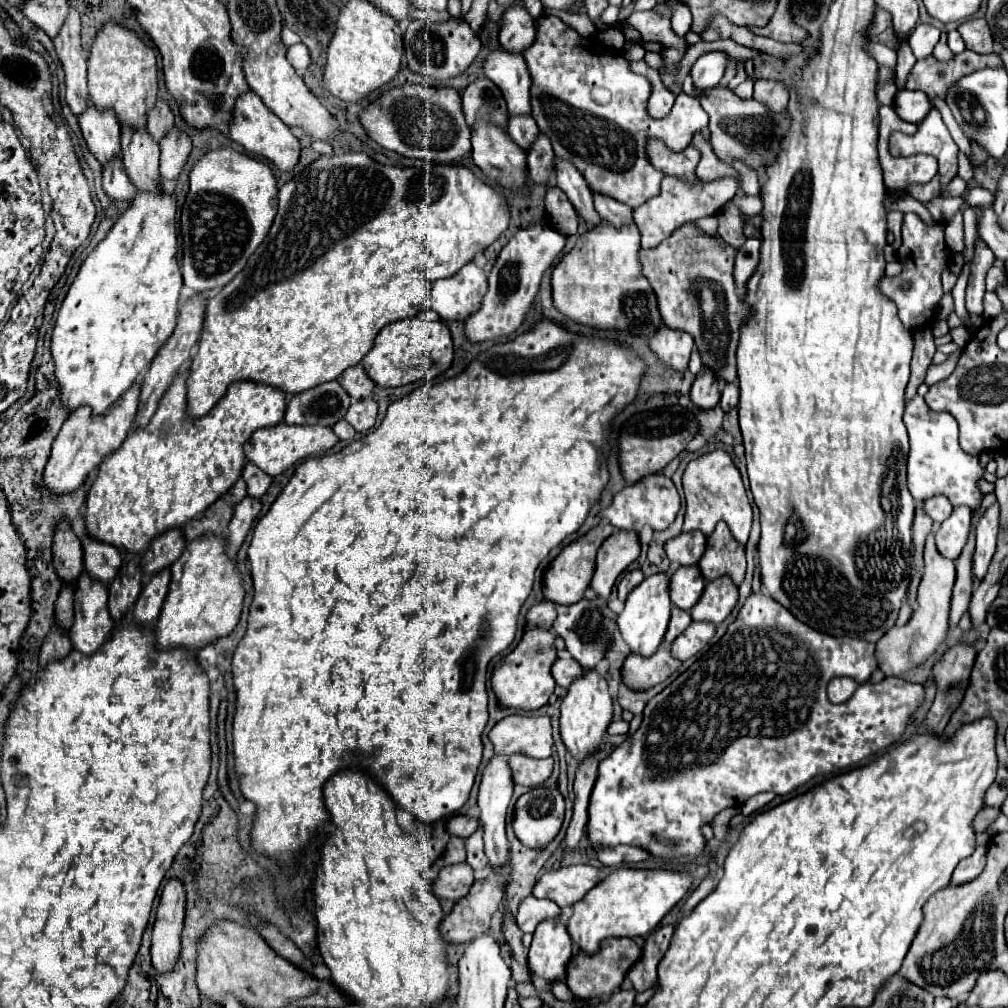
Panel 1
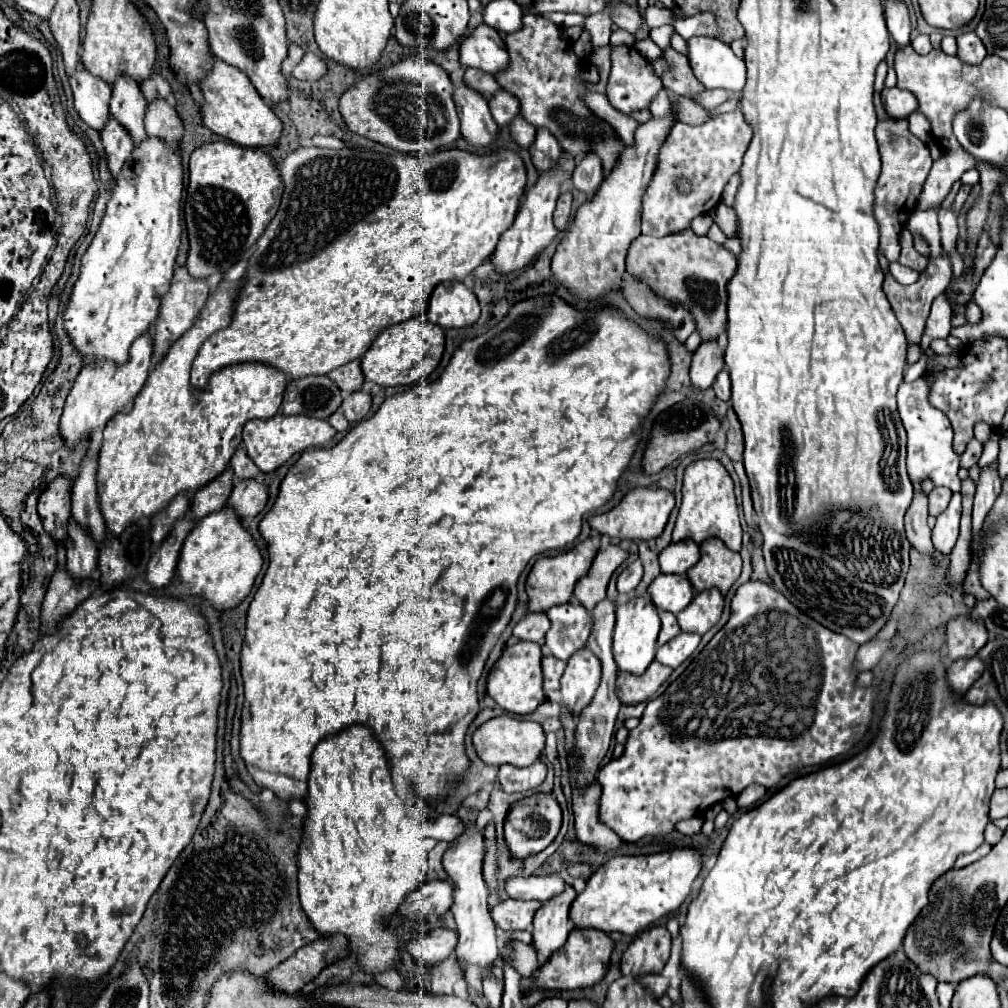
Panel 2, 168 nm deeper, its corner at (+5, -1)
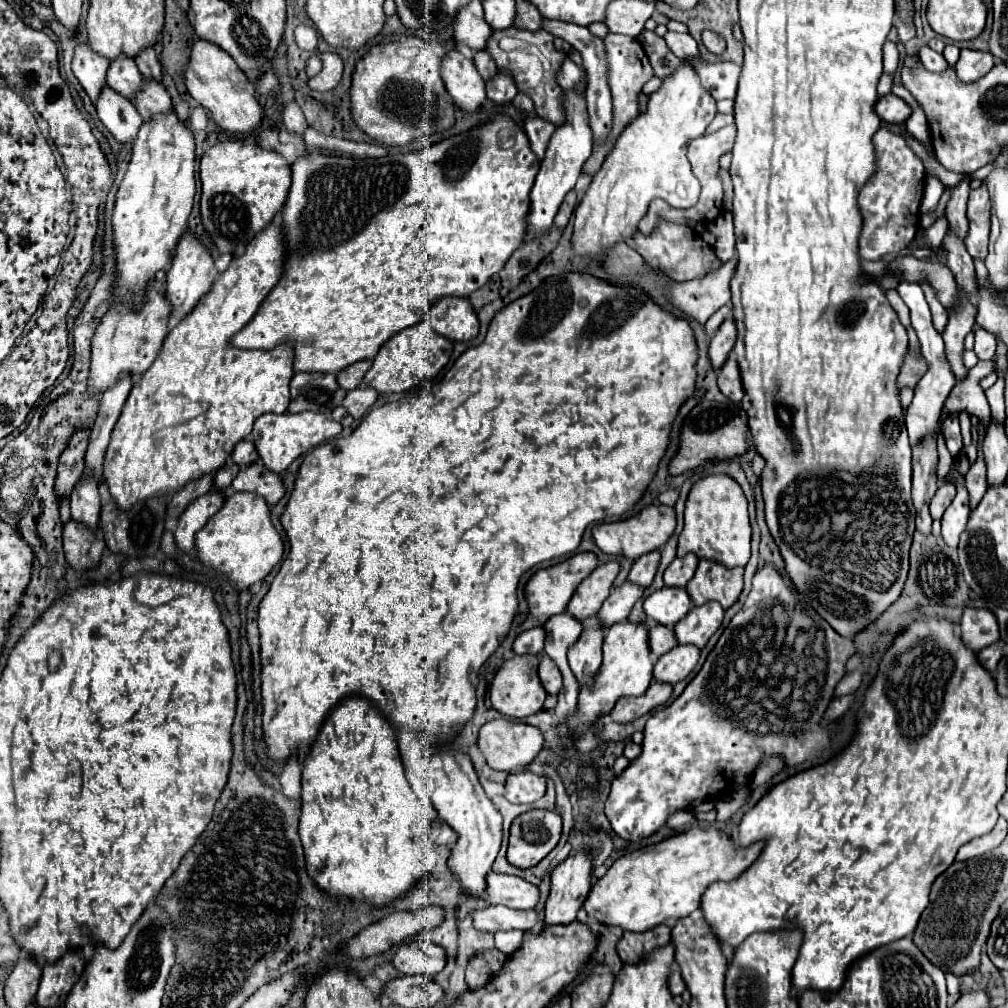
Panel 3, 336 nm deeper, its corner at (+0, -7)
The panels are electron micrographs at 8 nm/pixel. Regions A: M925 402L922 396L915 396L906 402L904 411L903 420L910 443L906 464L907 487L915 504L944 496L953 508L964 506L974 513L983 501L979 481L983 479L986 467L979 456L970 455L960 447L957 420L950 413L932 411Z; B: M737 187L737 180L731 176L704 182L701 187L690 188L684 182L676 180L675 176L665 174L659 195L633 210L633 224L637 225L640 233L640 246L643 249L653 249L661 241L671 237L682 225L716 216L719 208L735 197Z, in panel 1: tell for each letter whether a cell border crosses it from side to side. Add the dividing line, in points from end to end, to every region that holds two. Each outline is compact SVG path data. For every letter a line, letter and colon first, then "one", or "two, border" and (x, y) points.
A: one
B: one

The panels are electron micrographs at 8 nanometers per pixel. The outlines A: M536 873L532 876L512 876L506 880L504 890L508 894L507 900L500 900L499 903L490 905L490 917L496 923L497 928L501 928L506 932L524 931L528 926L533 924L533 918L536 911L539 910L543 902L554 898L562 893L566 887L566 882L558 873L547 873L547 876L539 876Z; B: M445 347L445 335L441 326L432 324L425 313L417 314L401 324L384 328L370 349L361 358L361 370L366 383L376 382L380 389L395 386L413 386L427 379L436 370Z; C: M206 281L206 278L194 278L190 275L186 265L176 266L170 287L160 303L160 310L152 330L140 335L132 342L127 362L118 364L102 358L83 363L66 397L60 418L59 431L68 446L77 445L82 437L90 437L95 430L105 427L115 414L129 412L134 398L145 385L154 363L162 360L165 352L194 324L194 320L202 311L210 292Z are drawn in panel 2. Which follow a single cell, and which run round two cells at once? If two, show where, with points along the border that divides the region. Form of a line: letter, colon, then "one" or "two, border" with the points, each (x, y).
A: two, border (509, 898), (519, 900), (535, 899), (542, 903)
B: one
C: two, border (151, 331), (151, 359), (154, 362)

